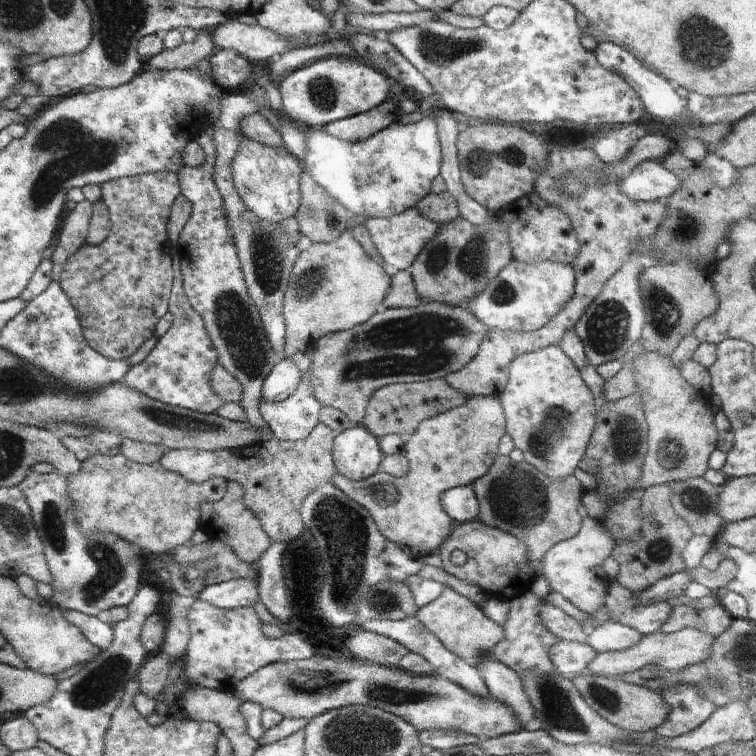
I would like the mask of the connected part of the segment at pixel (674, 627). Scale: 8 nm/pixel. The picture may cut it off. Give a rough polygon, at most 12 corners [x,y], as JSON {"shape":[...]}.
{"shape":[[720,603],[706,610],[676,604],[658,631],[698,629],[717,637],[734,617]]}

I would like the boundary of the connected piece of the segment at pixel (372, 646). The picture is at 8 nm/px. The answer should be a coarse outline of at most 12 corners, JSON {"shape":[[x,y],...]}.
{"shape":[[358,630],[350,652],[381,667],[398,668],[410,652],[399,642]]}

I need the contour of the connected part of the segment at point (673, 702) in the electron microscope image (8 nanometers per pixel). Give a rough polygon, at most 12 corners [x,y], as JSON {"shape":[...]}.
{"shape":[[692,685],[656,690],[668,703],[654,731],[677,737],[717,706]]}

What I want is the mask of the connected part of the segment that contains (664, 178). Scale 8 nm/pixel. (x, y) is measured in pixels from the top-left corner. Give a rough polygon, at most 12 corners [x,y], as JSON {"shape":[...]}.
{"shape":[[643,161],[622,178],[639,201],[666,200],[679,178],[661,162]]}

